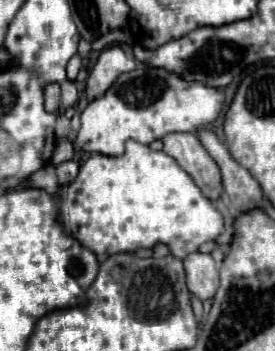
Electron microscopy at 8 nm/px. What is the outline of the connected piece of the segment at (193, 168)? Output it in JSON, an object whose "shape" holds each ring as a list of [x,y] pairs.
{"shape":[[[174,132],[162,138],[162,152],[176,158],[178,166],[192,174],[192,180],[196,186],[200,186],[202,194],[208,200],[216,200],[222,190],[220,182],[220,170],[216,162],[210,158],[210,154],[202,148],[196,134],[192,132]]]}

